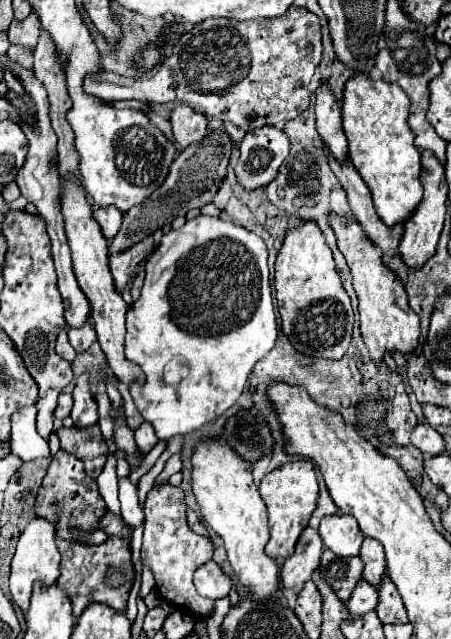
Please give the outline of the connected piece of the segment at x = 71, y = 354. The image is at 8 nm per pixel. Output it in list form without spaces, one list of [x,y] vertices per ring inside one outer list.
[[[63,327],[63,331],[59,331],[59,335],[57,335],[57,353],[59,353],[63,359],[73,361],[77,353],[75,353],[75,349],[71,347],[71,343],[69,343],[69,339],[67,339],[67,331],[69,331],[69,327]]]

